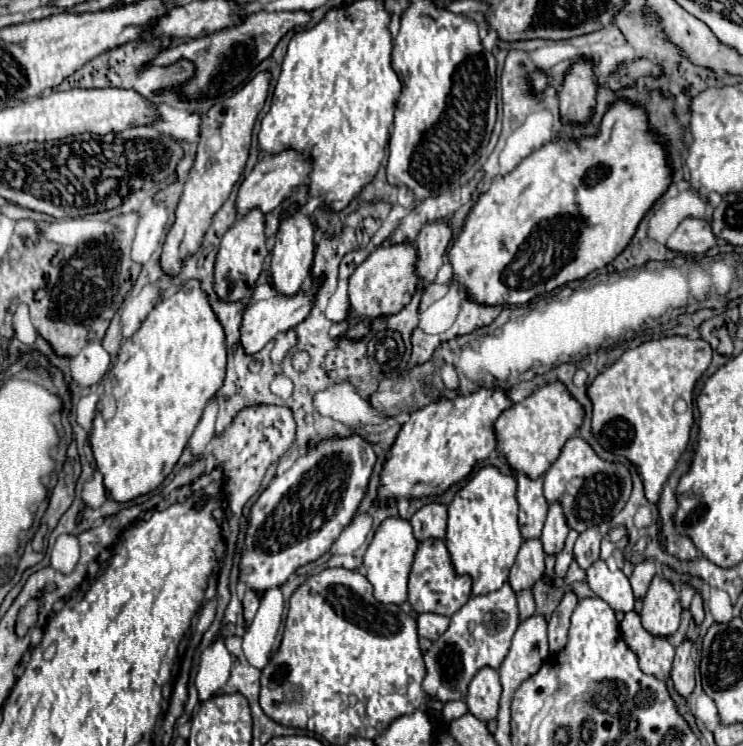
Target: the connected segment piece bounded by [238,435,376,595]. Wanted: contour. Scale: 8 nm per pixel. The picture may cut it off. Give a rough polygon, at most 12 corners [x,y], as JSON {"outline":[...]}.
{"outline":[[322,441],[250,509],[238,581],[262,595],[352,521],[376,453]]}

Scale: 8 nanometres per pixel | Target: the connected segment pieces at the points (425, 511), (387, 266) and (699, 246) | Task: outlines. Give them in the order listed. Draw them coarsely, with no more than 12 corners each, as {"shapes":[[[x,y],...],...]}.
{"shapes":[[[428,503],[410,525],[418,543],[446,535],[446,507]],[[378,247],[348,279],[348,327],[360,341],[418,287],[416,247]],[[684,219],[666,247],[702,255],[716,245],[710,223]]]}

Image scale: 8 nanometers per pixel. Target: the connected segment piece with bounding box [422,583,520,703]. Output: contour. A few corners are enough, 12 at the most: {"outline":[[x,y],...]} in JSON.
{"outline":[[516,595],[472,597],[424,653],[426,697],[466,701],[498,669],[518,623]]}

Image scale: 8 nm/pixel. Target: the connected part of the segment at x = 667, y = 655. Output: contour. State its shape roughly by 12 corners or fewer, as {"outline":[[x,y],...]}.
{"outline":[[630,611],[620,621],[622,639],[638,655],[642,673],[670,679],[674,647],[652,637]]}

